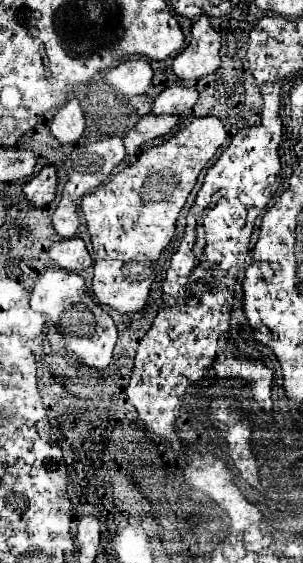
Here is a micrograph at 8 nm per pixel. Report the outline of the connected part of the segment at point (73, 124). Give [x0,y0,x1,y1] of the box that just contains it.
[51,100,85,144]

